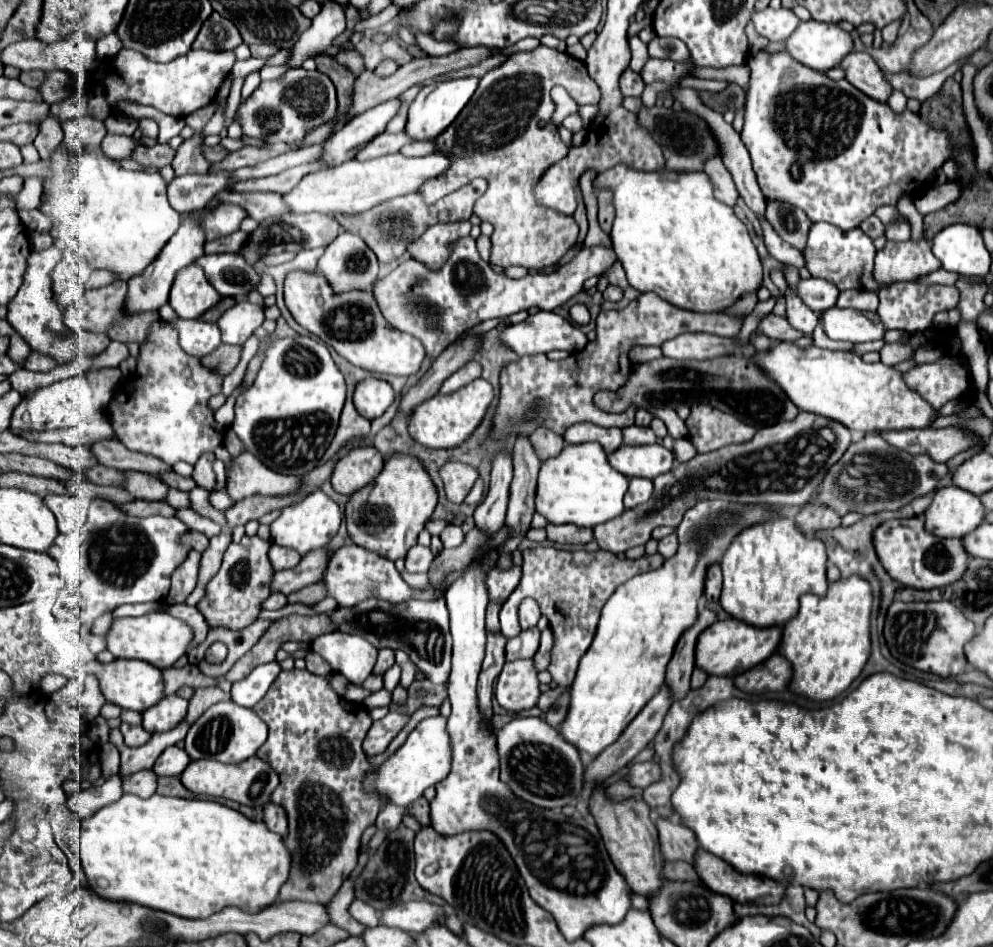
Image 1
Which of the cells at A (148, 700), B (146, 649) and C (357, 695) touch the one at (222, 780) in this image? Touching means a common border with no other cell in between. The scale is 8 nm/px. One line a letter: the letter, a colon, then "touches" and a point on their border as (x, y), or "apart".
A: apart
B: apart
C: apart

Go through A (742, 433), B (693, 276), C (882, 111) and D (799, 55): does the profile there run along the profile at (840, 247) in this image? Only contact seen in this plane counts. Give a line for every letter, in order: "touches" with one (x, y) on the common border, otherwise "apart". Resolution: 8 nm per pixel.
A: apart
B: apart
C: touches (836, 225)
D: apart

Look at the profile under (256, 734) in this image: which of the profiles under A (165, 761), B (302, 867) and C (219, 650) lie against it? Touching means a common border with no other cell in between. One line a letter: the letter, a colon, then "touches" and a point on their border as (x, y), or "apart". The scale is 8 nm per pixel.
A: touches (187, 754)
B: touches (265, 725)
C: apart

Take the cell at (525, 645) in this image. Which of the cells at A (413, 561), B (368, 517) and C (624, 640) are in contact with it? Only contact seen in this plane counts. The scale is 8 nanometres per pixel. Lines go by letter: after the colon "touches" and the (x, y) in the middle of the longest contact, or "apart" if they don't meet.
A: apart
B: apart
C: apart

